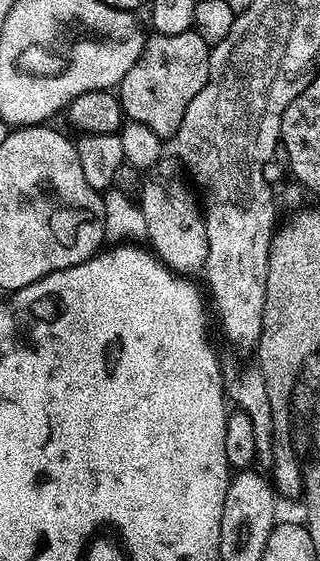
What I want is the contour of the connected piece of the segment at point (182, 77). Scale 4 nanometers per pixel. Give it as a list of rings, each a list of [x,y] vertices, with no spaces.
[[[195,29],[177,33],[174,36],[149,34],[144,44],[142,57],[132,66],[130,73],[122,77],[118,88],[123,118],[138,125],[146,125],[146,129],[154,129],[154,133],[162,137],[175,136],[176,131],[182,125],[182,117],[186,117],[186,109],[190,101],[194,101],[194,97],[198,97],[198,93],[202,93],[206,85],[209,54],[210,45],[202,41],[202,37],[198,37]]]

